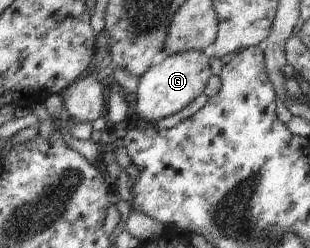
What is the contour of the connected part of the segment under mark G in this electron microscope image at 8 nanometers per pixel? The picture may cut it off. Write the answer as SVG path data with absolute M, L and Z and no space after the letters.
M189 50L167 56L158 65L150 67L138 79L136 100L130 105L131 113L146 123L155 123L184 109L204 92L211 77L208 61L203 51Z

